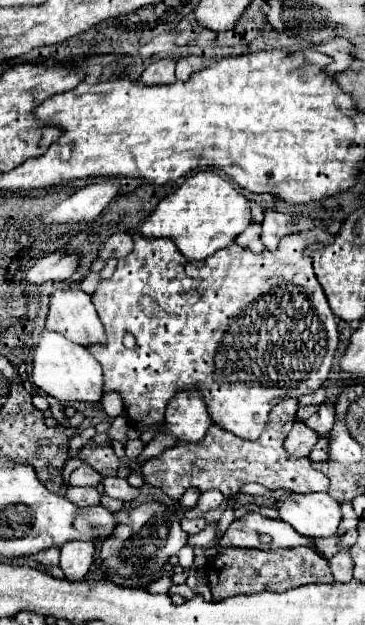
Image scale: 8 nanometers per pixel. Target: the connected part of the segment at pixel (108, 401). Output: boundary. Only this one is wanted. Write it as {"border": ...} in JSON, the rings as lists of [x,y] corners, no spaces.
{"border":[[[106,392],[102,396],[102,406],[104,406],[104,410],[124,410],[122,398],[116,392]]]}

